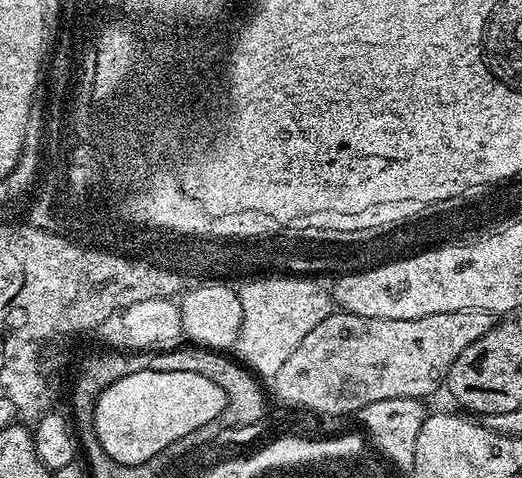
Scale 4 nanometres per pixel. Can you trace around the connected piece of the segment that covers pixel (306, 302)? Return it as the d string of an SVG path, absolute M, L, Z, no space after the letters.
M255 276L252 278L255 279L245 283L241 288L238 287L237 290L241 304L241 328L233 350L260 379L271 380L277 372L281 372L281 364L285 364L285 360L293 356L297 344L301 344L301 340L305 340L305 336L309 336L309 332L313 332L313 328L317 328L321 320L325 320L333 313L333 299L324 287L322 290L317 283L313 282L315 280L307 276Z

